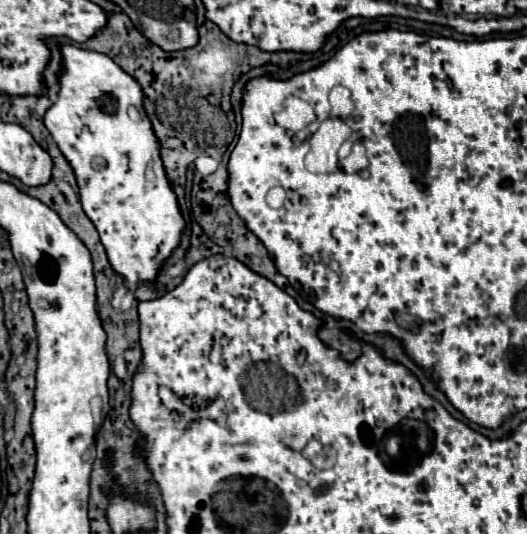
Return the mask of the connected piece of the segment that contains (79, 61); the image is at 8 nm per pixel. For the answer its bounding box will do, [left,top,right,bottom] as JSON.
[44,45,186,289]

